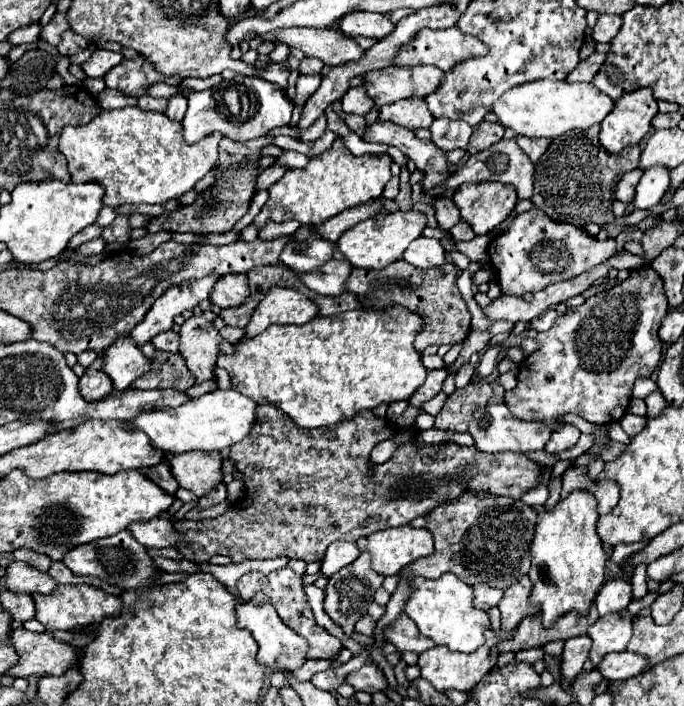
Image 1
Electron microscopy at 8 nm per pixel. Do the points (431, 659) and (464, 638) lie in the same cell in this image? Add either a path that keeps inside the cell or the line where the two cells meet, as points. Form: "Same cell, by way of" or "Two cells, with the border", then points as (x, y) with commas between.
Two cells, with the border (437, 645), (446, 647), (452, 652), (469, 654), (485, 644), (485, 633), (491, 629)

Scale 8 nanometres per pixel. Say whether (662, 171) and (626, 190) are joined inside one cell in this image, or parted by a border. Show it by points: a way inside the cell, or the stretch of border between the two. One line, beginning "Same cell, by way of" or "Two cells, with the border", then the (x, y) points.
Two cells, with the border (632, 203), (634, 201), (634, 198), (636, 197), (636, 188), (638, 182), (641, 180), (643, 171)

